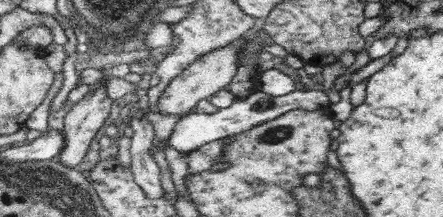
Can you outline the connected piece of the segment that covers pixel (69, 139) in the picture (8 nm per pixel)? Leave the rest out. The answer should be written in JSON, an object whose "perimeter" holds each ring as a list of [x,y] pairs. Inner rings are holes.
{"perimeter":[[[104,76],[89,85],[91,91],[68,108],[63,119],[64,149],[56,158],[62,166],[76,168],[82,162],[95,135],[109,118],[113,99],[108,97],[105,83],[110,77]]]}

